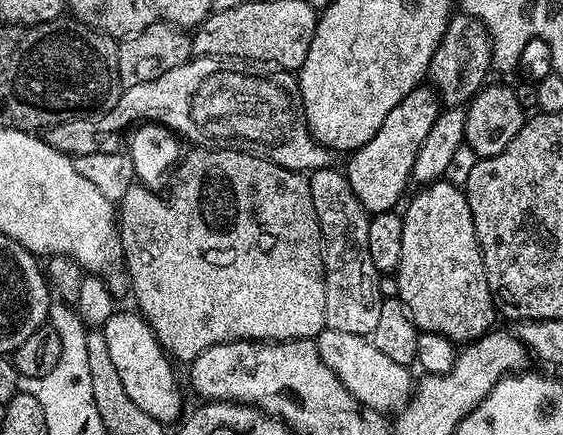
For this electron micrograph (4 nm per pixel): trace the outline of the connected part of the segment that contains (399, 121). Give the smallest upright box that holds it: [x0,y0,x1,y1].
[345,84,441,214]

